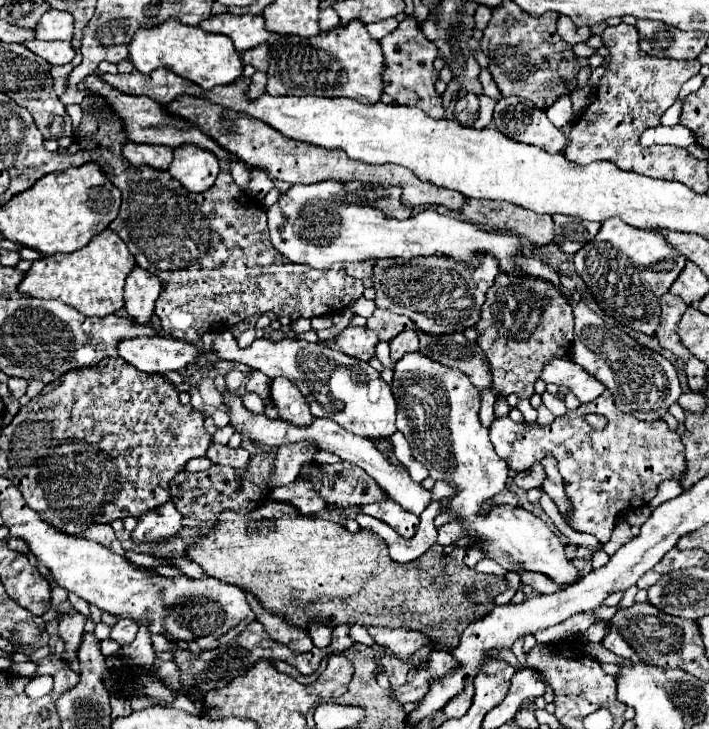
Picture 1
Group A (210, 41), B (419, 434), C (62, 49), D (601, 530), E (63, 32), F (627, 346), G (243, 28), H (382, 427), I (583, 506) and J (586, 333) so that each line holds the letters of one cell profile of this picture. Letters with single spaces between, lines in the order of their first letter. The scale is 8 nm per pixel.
A
B
C
D I
E
F J
G
H

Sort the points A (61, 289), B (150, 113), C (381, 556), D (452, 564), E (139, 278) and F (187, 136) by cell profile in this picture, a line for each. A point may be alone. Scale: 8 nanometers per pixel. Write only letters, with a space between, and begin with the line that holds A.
A
B F
C D
E

